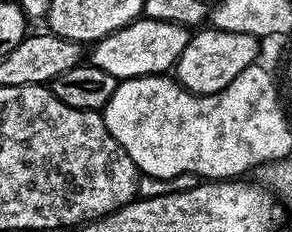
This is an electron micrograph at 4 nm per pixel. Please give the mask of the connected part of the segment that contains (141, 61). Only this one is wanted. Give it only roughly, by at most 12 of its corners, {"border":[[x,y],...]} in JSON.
{"border":[[143,17],[96,40],[117,81],[175,68],[189,28]]}

